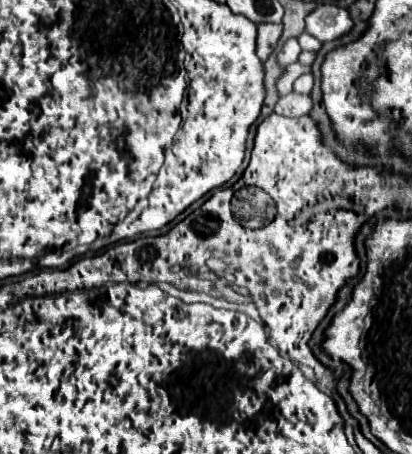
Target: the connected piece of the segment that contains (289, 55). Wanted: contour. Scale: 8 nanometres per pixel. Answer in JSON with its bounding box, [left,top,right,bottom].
[276,38,300,66]

